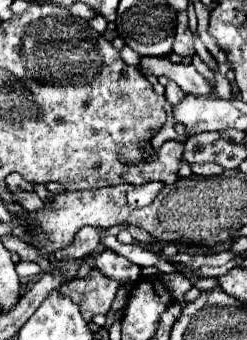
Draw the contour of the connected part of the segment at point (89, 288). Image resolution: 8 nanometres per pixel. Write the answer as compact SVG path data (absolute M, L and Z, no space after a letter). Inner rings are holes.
M92 270L86 280L72 280L70 284L64 284L60 292L72 296L72 300L80 304L84 318L90 322L94 314L106 314L110 310L118 286L118 282L106 278L100 270Z

